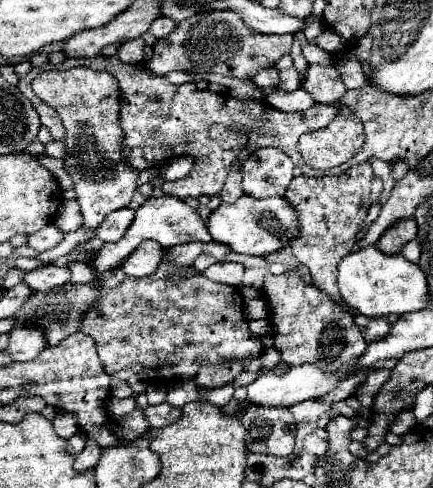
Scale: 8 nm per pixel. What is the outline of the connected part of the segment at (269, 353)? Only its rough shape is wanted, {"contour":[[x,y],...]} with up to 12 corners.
{"contour":[[266,348],[260,356],[262,370],[282,362],[276,348]]}

